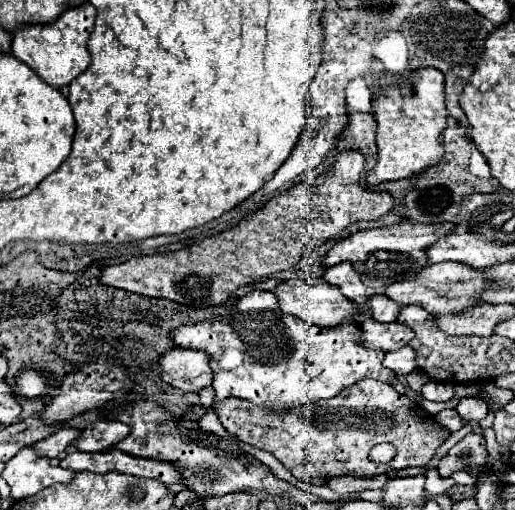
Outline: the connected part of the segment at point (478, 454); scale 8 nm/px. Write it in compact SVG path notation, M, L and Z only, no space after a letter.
M467 434L461 442L457 442L445 458L439 460L439 474L443 478L449 478L451 472L455 470L471 470L479 472L481 466L487 460L487 450L485 450L485 438L481 434Z

